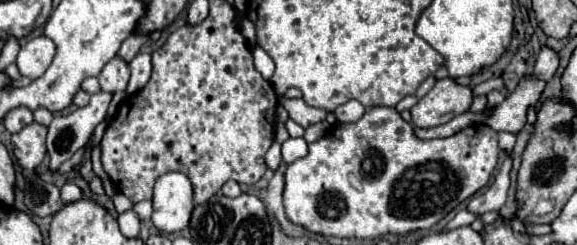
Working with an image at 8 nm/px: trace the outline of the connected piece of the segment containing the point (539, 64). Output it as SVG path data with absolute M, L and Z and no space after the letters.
M542 47L538 59L536 59L536 67L534 67L534 75L536 79L548 81L558 69L558 55L550 49L550 47Z

